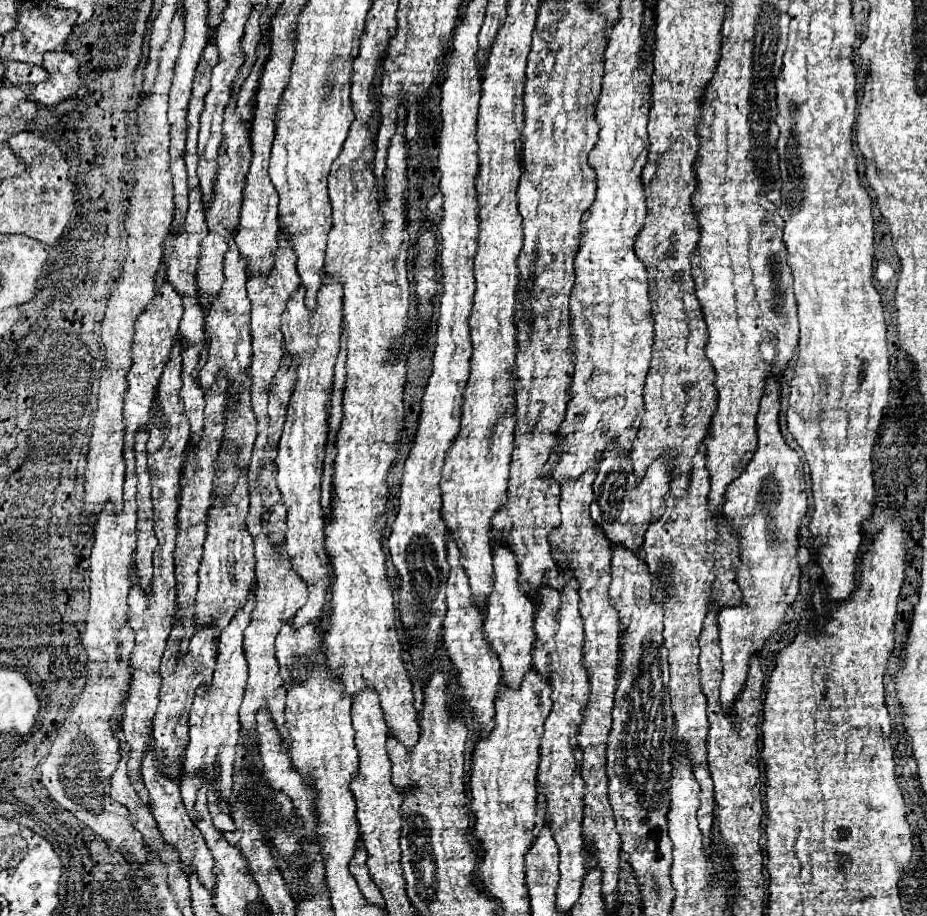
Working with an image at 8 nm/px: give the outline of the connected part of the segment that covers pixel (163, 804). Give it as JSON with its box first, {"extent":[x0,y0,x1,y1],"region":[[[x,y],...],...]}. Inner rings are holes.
{"extent":[141,744,217,896],"region":[[[151,744],[151,748],[149,748],[147,754],[145,754],[145,760],[143,760],[143,764],[141,764],[141,776],[143,776],[145,788],[149,790],[149,796],[151,796],[153,818],[157,820],[157,826],[159,826],[159,830],[161,830],[161,834],[163,834],[165,844],[171,844],[171,846],[179,852],[179,860],[181,860],[183,872],[187,872],[187,874],[195,872],[197,878],[199,878],[199,882],[201,882],[201,884],[211,892],[211,896],[213,896],[215,886],[217,886],[217,884],[215,884],[215,872],[213,872],[215,860],[213,860],[213,856],[211,856],[211,852],[209,852],[209,848],[207,848],[207,844],[205,844],[203,834],[201,834],[199,828],[193,824],[193,820],[189,818],[189,814],[187,814],[187,810],[185,810],[183,802],[181,802],[179,784],[177,784],[175,780],[169,780],[167,776],[161,776],[159,768],[155,768],[155,766],[157,766],[157,762],[155,762],[155,758],[153,758],[153,744]]]}

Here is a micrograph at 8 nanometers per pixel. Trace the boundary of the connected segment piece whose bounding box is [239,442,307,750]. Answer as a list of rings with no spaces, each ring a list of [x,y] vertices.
[[[255,442],[255,450],[253,450],[253,458],[251,458],[251,466],[249,466],[249,474],[247,474],[247,482],[251,484],[251,508],[247,514],[247,528],[249,534],[253,536],[253,544],[255,544],[255,572],[257,572],[257,594],[255,594],[255,608],[251,612],[251,622],[243,632],[243,654],[247,658],[249,664],[249,682],[245,688],[245,698],[239,710],[239,720],[241,726],[245,730],[245,746],[251,750],[253,746],[259,744],[257,740],[257,724],[255,724],[255,716],[259,710],[269,710],[279,734],[281,734],[281,744],[285,750],[289,750],[289,730],[285,728],[285,686],[283,680],[279,676],[279,664],[275,658],[275,638],[277,632],[281,630],[281,624],[289,622],[295,618],[297,610],[303,608],[305,600],[307,600],[307,586],[305,582],[301,582],[301,578],[291,570],[289,560],[283,560],[279,556],[281,546],[271,544],[271,540],[261,532],[259,524],[261,524],[261,496],[255,490],[255,480],[261,472],[261,458],[263,458],[263,444]]]

